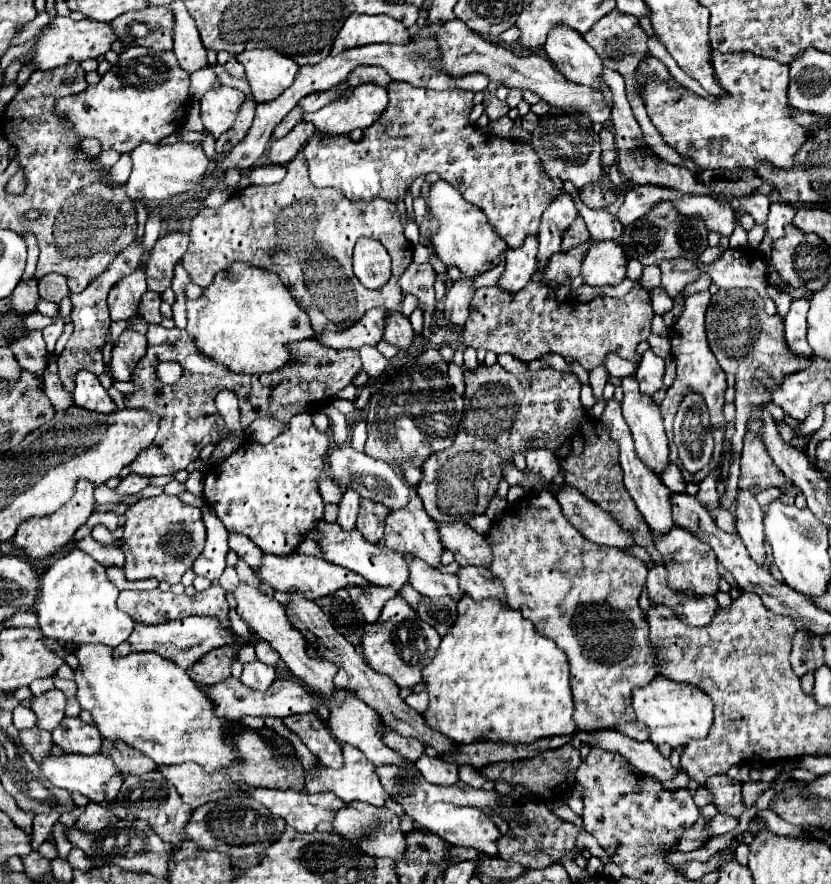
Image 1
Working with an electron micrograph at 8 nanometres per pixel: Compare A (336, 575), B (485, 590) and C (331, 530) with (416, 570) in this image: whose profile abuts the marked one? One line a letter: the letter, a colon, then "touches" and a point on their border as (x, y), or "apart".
A: apart
B: touches (458, 584)
C: touches (406, 565)

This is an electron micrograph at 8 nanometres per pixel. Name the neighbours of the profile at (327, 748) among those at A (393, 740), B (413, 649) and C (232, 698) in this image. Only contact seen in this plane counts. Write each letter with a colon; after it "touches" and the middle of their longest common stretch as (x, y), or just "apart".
A: apart
B: apart
C: touches (298, 713)

